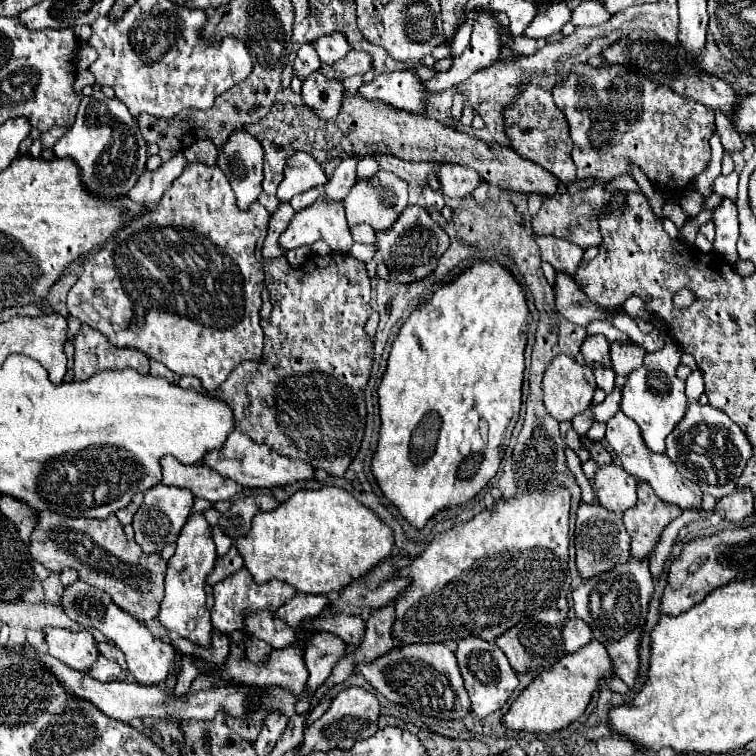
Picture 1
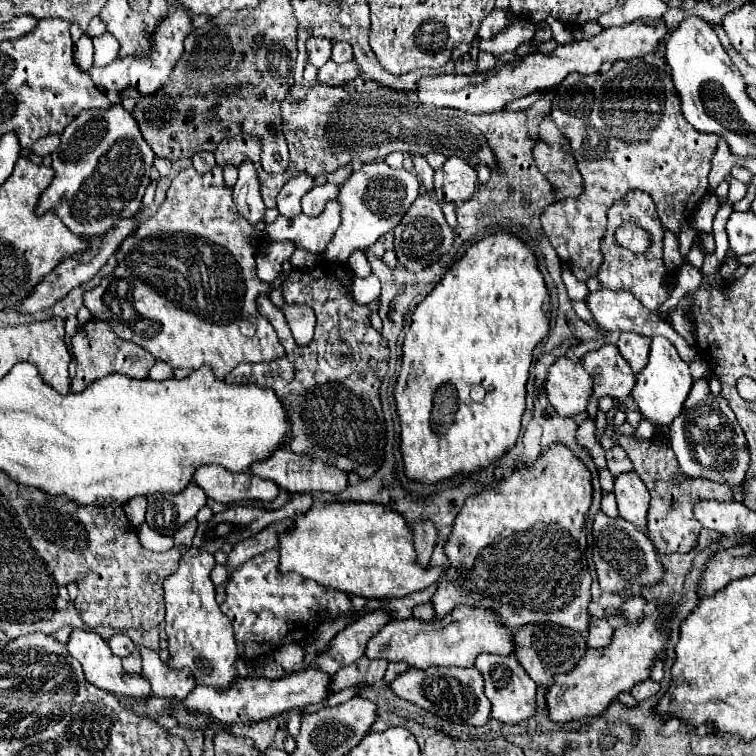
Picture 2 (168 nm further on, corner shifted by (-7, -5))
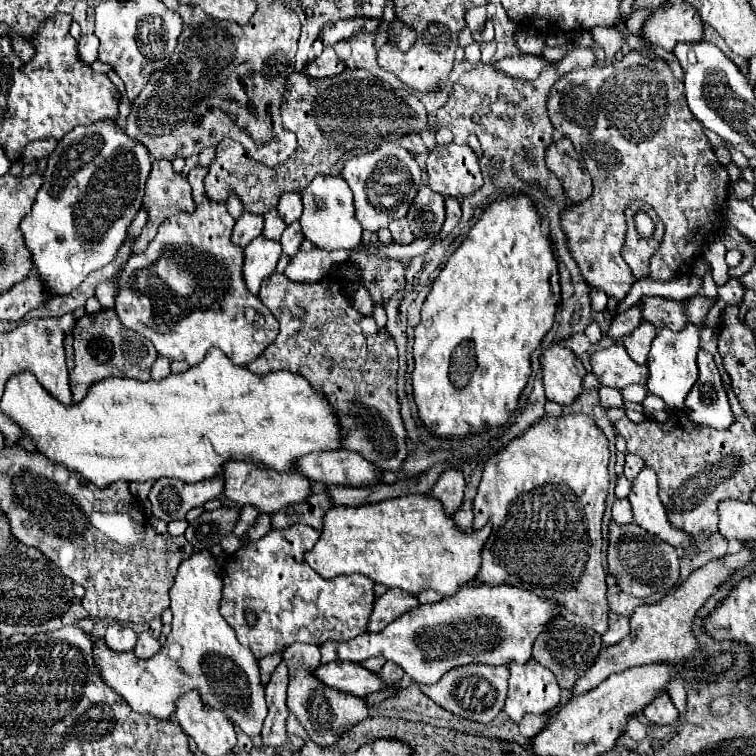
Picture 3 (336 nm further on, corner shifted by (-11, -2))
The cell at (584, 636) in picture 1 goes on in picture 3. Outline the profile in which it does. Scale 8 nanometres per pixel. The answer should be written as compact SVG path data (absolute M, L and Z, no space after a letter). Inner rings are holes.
M609 613L609 629L607 633L601 637L603 645L615 645L621 639L625 639L629 635L629 617L617 615L617 613Z

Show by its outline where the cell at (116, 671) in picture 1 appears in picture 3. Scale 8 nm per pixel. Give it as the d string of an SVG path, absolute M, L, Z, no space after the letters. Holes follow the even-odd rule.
M139 633L139 639L137 639L137 645L133 651L139 659L147 659L147 657L153 657L159 649L161 649L161 645L155 637L151 637L149 633Z

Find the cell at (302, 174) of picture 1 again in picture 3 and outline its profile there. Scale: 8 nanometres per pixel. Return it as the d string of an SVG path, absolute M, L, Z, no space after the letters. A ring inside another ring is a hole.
M299 193L281 195L279 205L277 205L277 211L279 211L279 217L283 219L285 225L299 221L299 215L301 215L301 211L303 211L303 205L299 203Z

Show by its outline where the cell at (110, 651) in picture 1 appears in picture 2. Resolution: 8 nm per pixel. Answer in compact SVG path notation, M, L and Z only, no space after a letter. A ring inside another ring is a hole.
M123 634L113 636L113 638L109 640L109 646L111 646L113 654L115 654L115 656L119 656L119 658L131 656L131 654L133 654L133 650L135 650L135 644L131 642L131 638L127 638L127 636L123 636Z

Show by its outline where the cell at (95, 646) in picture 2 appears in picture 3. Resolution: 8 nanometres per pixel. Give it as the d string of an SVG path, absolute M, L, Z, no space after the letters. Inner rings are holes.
M207 549L195 551L189 559L185 559L179 565L175 583L171 587L171 611L173 611L171 627L173 629L171 629L165 645L161 647L161 651L157 655L153 655L151 659L141 661L135 657L135 653L111 651L103 643L103 639L95 639L95 661L99 663L99 671L105 679L105 683L113 691L117 691L137 713L145 713L145 715L151 715L157 719L169 719L175 713L177 699L181 695L185 695L187 691L195 689L195 691L199 691L203 705L223 711L225 717L231 719L231 723L235 723L243 733L247 733L249 737L255 737L255 735L261 735L261 727L267 717L265 685L261 683L257 657L251 653L249 647L243 647L237 641L233 627L229 627L219 613L221 589L223 589L223 581L219 577L219 569L217 569L213 555Z

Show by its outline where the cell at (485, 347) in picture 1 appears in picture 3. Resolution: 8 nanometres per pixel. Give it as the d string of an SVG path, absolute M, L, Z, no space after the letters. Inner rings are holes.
M515 195L515 197L501 197L493 201L489 207L485 207L481 219L471 227L469 235L465 241L453 251L449 257L447 265L441 269L439 277L435 279L431 293L427 295L421 311L421 323L415 327L415 345L413 345L413 359L415 359L415 369L413 369L413 397L419 409L419 417L423 419L425 427L431 429L439 437L467 437L469 433L475 433L477 427L487 427L489 421L501 419L501 417L511 417L517 409L519 395L523 387L527 385L527 379L531 375L531 353L541 345L541 339L547 335L547 331L553 327L555 321L555 311L561 301L561 285L559 285L559 261L557 255L551 247L551 241L543 235L541 231L541 219L537 215L537 209L533 201L527 195Z

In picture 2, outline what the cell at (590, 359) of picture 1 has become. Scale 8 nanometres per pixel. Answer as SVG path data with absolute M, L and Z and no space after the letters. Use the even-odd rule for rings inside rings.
M603 344L601 348L587 352L583 356L583 368L593 378L593 396L587 406L588 418L596 417L597 398L613 396L627 400L635 386L635 374L631 374L631 368L623 362L615 344Z

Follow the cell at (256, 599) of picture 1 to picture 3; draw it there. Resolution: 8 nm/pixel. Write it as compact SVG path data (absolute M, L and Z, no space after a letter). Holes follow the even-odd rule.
M295 523L283 529L273 529L259 541L247 543L237 549L235 555L229 557L229 561L223 567L223 599L221 599L221 615L225 621L237 631L239 643L247 645L257 659L265 655L273 655L277 651L283 651L291 643L311 643L311 645L321 645L325 641L349 641L367 629L369 615L373 611L375 603L375 593L373 587L375 583L359 573L353 575L339 575L335 579L323 579L311 567L305 563L303 555L311 551L311 547L317 543L321 531ZM253 609L257 613L257 625L247 627L245 621L245 611Z

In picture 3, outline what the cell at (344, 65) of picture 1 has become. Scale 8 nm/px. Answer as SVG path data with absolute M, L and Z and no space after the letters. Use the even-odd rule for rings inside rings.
M325 47L323 53L307 65L305 73L309 77L317 79L317 77L333 77L333 75L339 75L343 71L345 71L345 63L335 55L333 47Z

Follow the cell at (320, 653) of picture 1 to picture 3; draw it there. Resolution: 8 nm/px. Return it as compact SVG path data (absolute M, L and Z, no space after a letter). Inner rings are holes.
M389 589L385 595L381 595L375 601L375 609L371 613L367 631L381 631L383 627L387 627L387 623L393 623L397 617L401 617L403 613L407 613L419 605L421 603L419 603L417 595L399 591L399 589Z

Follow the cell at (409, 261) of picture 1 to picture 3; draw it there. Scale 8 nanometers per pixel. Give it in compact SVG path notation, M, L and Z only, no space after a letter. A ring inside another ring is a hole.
M427 185L419 189L407 213L407 221L413 235L425 237L425 235L437 235L441 231L443 221L445 221L443 201L445 199L433 193Z

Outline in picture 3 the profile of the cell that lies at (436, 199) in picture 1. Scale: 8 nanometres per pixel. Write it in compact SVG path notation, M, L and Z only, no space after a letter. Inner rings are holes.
M409 133L409 135L399 137L399 145L409 149L411 153L425 153L427 151L427 147L423 147L423 141L421 141L421 137L417 133Z

